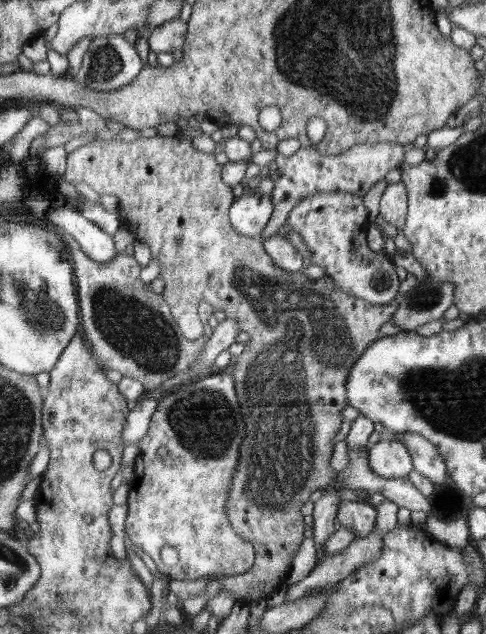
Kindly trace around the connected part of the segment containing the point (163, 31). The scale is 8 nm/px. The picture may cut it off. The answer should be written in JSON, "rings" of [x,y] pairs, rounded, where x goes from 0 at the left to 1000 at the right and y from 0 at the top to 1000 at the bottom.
{"rings":[[[368,30],[331,36],[327,43],[311,46],[311,55],[302,62],[307,80],[323,84],[360,84],[381,74],[381,55],[385,55],[385,36],[372,36]]]}

